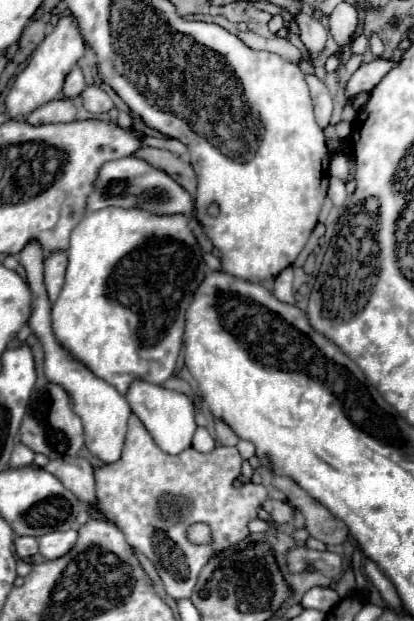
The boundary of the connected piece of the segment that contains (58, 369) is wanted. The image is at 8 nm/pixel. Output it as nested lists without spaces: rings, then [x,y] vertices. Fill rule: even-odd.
[[[37,242],[27,244],[25,250],[19,254],[19,262],[27,270],[27,282],[29,282],[29,288],[33,292],[33,312],[29,318],[29,326],[41,338],[43,348],[45,348],[45,376],[49,378],[49,382],[61,384],[65,388],[65,392],[69,394],[73,410],[77,412],[77,416],[81,416],[81,422],[85,428],[85,446],[87,446],[89,454],[95,456],[97,460],[101,460],[103,464],[113,464],[121,458],[121,452],[123,452],[125,434],[127,434],[127,420],[131,414],[129,402],[111,384],[93,376],[83,364],[71,360],[69,352],[57,344],[53,330],[51,330],[51,314],[49,314],[51,304],[47,300],[47,292],[43,286],[41,246]]]

